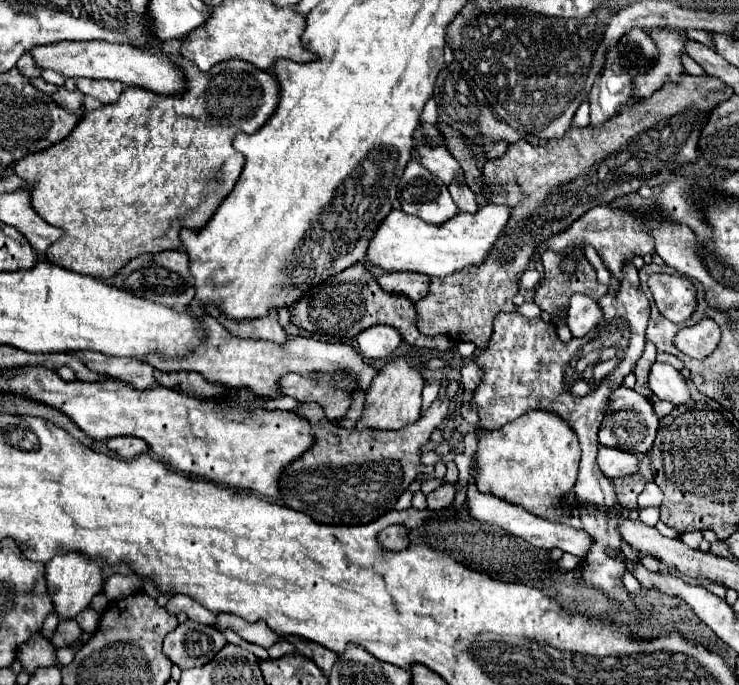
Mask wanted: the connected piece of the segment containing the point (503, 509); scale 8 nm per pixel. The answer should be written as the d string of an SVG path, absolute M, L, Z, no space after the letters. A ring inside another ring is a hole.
M475 484L467 486L465 508L467 508L467 512L469 512L471 518L475 518L479 522L485 522L485 524L495 524L495 526L507 530L511 536L523 538L529 544L533 544L537 548L543 548L543 550L561 548L563 552L569 552L569 554L581 558L583 554L587 554L587 550L591 546L591 538L589 538L589 534L585 530L575 530L573 526L569 526L565 522L553 522L553 520L547 520L547 518L539 518L539 516L527 512L521 506L515 506L515 504L509 504L509 502L497 498L495 494L483 494L483 492L479 492L475 488Z

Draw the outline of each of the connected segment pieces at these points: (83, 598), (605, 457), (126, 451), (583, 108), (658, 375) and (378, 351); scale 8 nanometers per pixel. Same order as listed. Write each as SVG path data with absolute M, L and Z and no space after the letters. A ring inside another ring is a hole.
M69 550L63 556L57 554L55 558L51 558L51 562L45 568L47 568L47 572L45 572L47 586L51 590L51 598L53 598L59 618L75 618L79 612L83 612L89 606L89 602L95 594L103 592L105 562L99 558L89 558L89 556L83 556L81 552Z
M599 446L599 468L607 478L623 478L639 472L639 458L631 452Z
M117 436L117 438L111 438L111 440L107 440L107 448L117 452L125 460L149 452L147 442L143 442L141 438L135 438L135 436Z
M585 100L585 102L577 108L577 114L575 114L575 118L573 118L573 126L587 126L587 124L589 124L589 116L591 116L591 112L589 112L589 100Z
M661 362L651 364L649 388L657 398L667 400L667 402L671 402L675 406L685 404L689 400L687 382L681 378L679 370L675 370L669 364L661 364Z
M373 326L357 336L359 350L365 358L387 358L399 346L401 336L391 326Z

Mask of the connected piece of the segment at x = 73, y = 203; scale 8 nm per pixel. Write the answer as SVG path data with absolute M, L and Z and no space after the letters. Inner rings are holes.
M173 38L173 40L165 40L161 44L161 52L173 62L179 66L179 70L183 70L185 74L185 90L181 94L169 94L169 96L163 96L163 94L155 94L147 88L141 88L141 86L127 86L125 92L121 94L119 102L117 104L109 104L109 106L101 106L97 110L91 110L91 112L85 112L83 118L77 122L77 126L73 128L73 132L63 138L61 142L57 142L55 146L49 146L45 150L39 150L27 158L23 158L21 162L17 162L13 166L15 174L19 174L21 178L25 180L31 180L35 182L33 190L31 190L31 202L33 202L33 208L35 212L49 224L53 226L59 226L65 230L63 238L59 242L55 242L45 258L67 268L67 270L73 270L77 274L89 274L89 276L95 276L95 278L109 278L113 276L115 272L119 272L131 258L143 254L143 252L159 252L159 250L177 250L181 246L181 240L179 240L179 230L185 226L185 228L201 228L207 218L211 218L211 214L215 212L215 208L219 206L219 200L223 200L235 186L239 174L241 174L241 168L245 164L245 158L243 154L239 154L235 148L233 148L233 138L239 134L239 132L257 132L275 112L277 104L279 104L279 96L281 96L281 90L279 90L279 82L277 78L271 74L271 72L263 72L259 68L255 68L251 62L245 62L245 60L239 60L239 58L231 58L231 60L225 60L225 62L219 62L215 64L209 72L201 72L191 60L187 60L185 56L181 56L181 44L183 40L181 38Z

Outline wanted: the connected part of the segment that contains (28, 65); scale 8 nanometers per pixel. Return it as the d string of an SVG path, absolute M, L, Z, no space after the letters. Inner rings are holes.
M23 54L23 56L19 58L17 68L19 68L19 72L21 72L23 76L27 76L27 78L31 78L31 76L39 76L39 74L41 74L41 68L35 66L35 62L33 62L33 58L31 58L29 54Z

